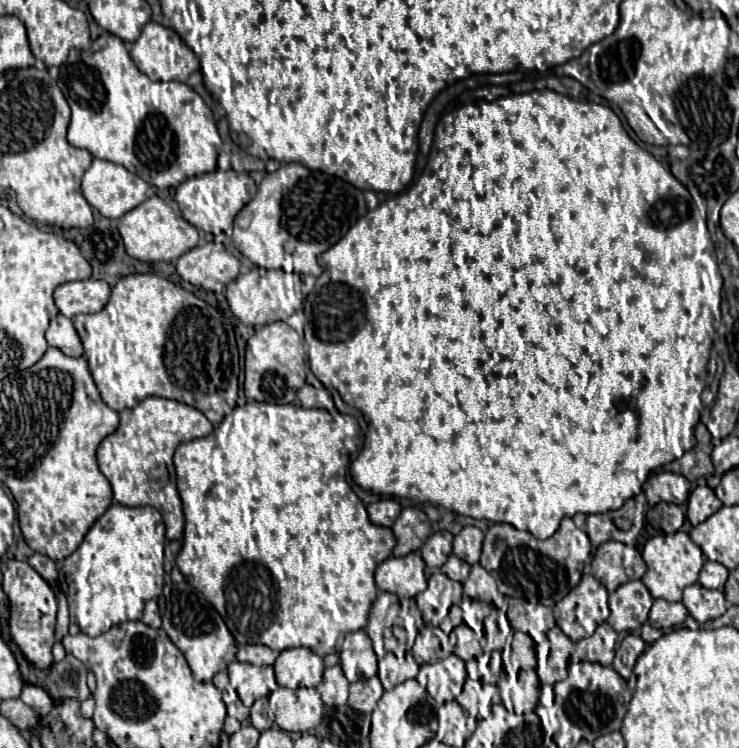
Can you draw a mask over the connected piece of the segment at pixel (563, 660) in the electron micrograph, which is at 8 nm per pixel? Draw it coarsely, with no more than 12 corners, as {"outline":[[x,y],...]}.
{"outline":[[558,626],[548,632],[554,672],[566,676],[574,642]]}

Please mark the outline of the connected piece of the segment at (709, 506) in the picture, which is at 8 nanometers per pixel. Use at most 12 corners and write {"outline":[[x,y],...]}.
{"outline":[[708,486],[688,498],[686,516],[692,526],[708,520],[722,502]]}

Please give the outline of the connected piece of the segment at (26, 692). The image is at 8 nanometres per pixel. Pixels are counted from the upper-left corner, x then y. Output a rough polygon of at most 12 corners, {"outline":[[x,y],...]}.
{"outline":[[24,684],[20,700],[38,716],[48,716],[52,698],[40,686]]}

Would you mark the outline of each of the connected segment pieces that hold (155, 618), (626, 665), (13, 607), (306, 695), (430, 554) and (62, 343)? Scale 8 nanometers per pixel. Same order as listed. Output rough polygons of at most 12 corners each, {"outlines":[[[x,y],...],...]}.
{"outlines":[[[150,600],[144,608],[142,622],[160,628],[158,604]],[[634,634],[622,640],[612,668],[622,678],[632,674],[646,648]],[[28,562],[2,564],[8,628],[46,670],[58,604]],[[278,688],[276,724],[308,732],[322,722],[316,688]],[[434,532],[420,548],[428,568],[440,568],[452,552],[452,534]],[[50,320],[46,340],[66,356],[82,356],[82,342],[72,320]]]}

